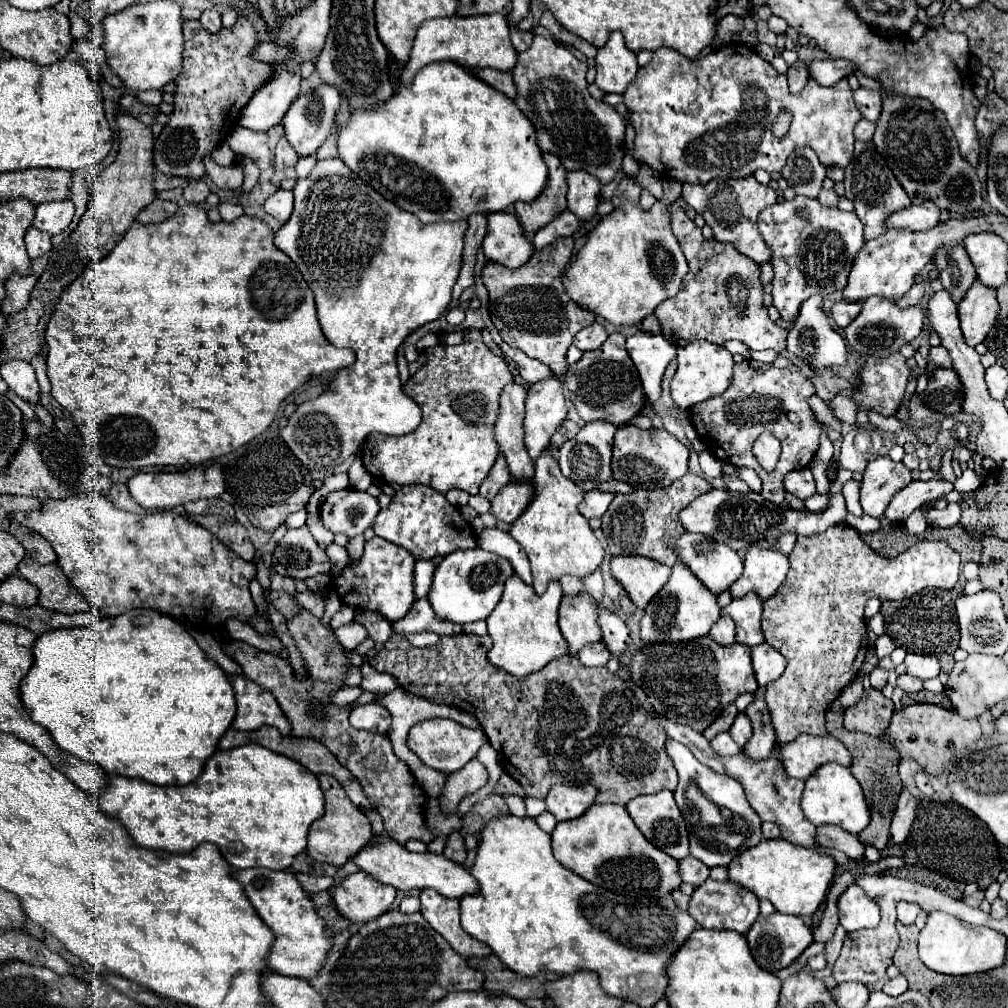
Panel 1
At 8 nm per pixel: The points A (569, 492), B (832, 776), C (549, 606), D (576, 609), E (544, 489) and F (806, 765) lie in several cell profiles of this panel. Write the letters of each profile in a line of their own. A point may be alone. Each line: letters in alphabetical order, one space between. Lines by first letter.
A E
B
C
D
F

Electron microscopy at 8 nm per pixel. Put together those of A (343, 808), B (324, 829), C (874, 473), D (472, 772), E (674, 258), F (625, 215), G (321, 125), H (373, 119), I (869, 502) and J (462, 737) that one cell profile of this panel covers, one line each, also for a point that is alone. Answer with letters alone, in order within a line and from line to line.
A B
C I
D
E F
G
H
J

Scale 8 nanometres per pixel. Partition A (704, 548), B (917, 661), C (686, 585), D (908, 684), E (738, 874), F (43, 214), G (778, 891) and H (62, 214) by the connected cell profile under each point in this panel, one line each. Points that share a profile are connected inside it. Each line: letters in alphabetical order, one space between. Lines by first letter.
A
B
C
D
E G
F H

